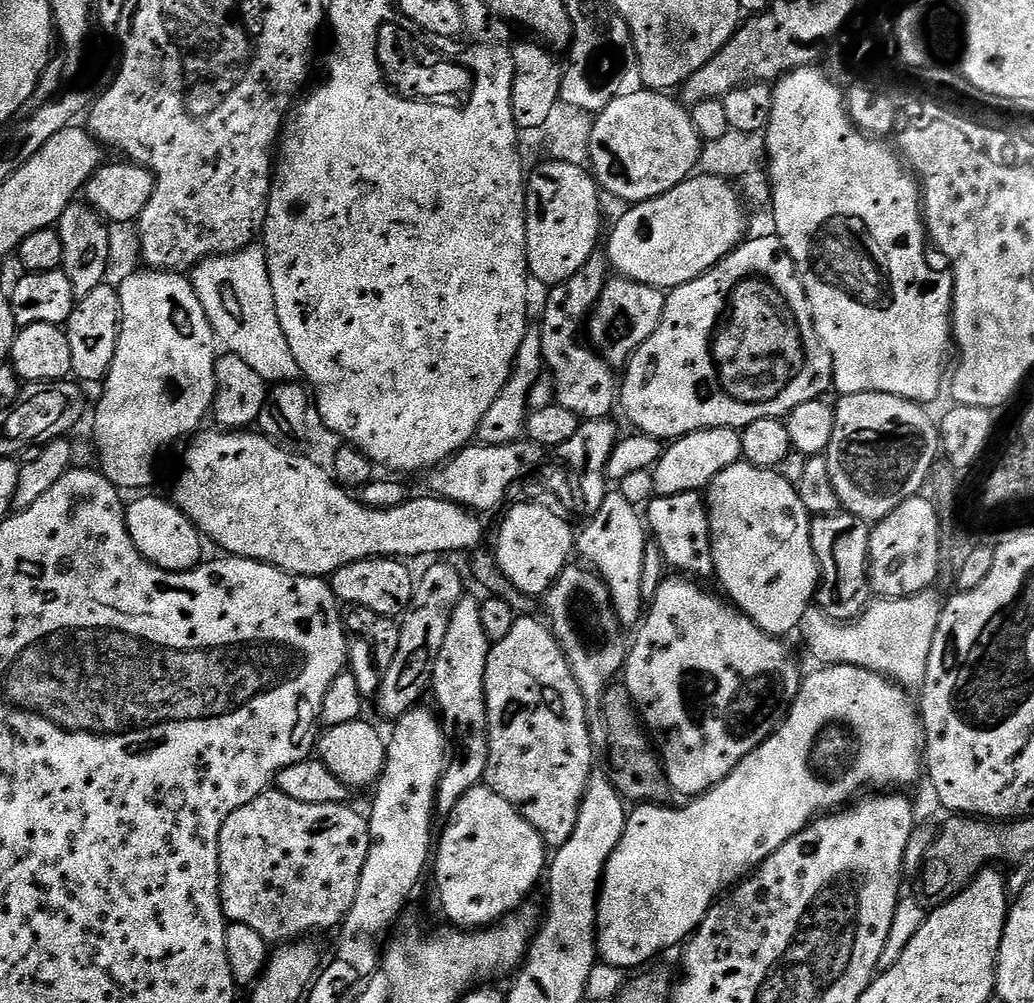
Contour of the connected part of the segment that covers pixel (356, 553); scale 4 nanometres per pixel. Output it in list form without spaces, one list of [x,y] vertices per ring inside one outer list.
[[[201,430],[191,437],[187,441],[188,449],[184,452],[184,469],[180,472],[180,477],[176,480],[176,496],[174,495],[174,503],[177,508],[181,508],[185,514],[187,514],[191,519],[192,523],[196,525],[196,529],[200,531],[201,537],[213,540],[218,547],[221,548],[221,553],[227,554],[232,558],[239,558],[242,560],[260,560],[263,564],[272,564],[276,568],[281,568],[284,572],[292,572],[295,576],[318,576],[321,578],[331,577],[333,572],[336,572],[342,566],[350,566],[354,562],[359,560],[375,560],[377,558],[409,558],[408,556],[432,556],[428,558],[440,558],[443,552],[461,552],[461,554],[467,554],[479,547],[481,547],[482,541],[480,540],[484,536],[484,528],[480,525],[481,517],[477,515],[475,511],[471,511],[460,504],[453,504],[449,500],[441,499],[435,494],[427,494],[428,496],[420,496],[415,500],[415,498],[409,498],[404,501],[403,504],[394,506],[393,508],[369,508],[367,505],[360,503],[359,499],[351,491],[345,490],[327,471],[324,472],[315,464],[312,460],[307,460],[304,456],[299,456],[301,453],[296,450],[289,450],[287,448],[282,448],[280,445],[276,444],[273,440],[268,439],[267,436],[261,434],[256,430],[215,430],[216,432],[207,432],[207,430]]]

